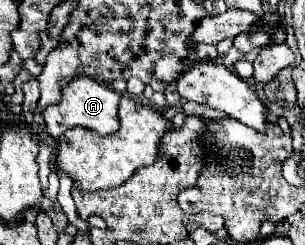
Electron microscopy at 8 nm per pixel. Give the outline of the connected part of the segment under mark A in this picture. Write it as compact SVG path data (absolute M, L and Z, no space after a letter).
M75 77L63 89L61 101L57 105L49 105L43 111L47 133L57 139L59 135L63 135L63 131L69 131L73 127L87 127L97 131L99 135L111 135L119 129L119 117L117 117L119 101L121 101L119 93L111 91L107 85L101 85L91 77Z

